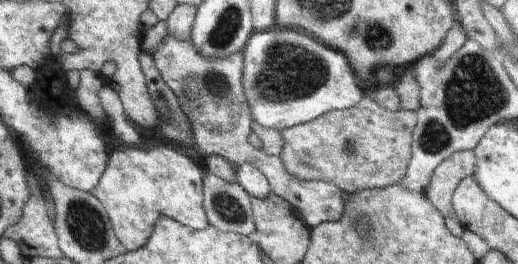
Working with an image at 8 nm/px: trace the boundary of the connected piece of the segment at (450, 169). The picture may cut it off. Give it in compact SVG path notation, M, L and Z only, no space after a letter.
M467 150L449 156L435 168L431 182L423 193L427 200L443 214L443 218L449 217L459 222L459 216L452 206L452 197L461 180L475 173L475 162L477 162L475 152Z

